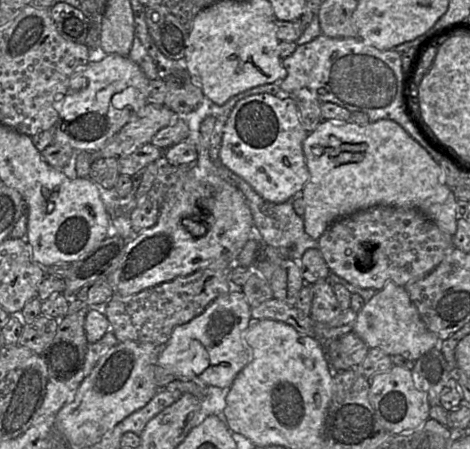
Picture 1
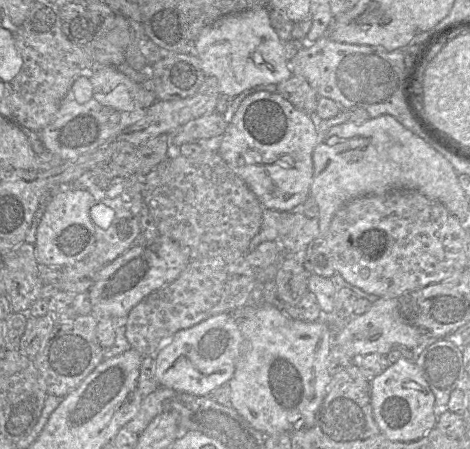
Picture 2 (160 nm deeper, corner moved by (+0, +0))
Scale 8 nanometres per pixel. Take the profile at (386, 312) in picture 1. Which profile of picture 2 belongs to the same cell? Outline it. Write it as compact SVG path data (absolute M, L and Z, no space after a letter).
M379 297L367 312L356 316L335 333L333 343L343 347L354 357L370 353L386 356L394 346L404 346L411 350L418 348L422 337L422 333L401 315L398 298Z

